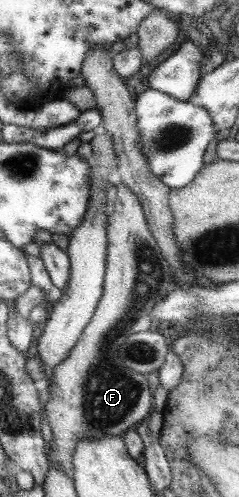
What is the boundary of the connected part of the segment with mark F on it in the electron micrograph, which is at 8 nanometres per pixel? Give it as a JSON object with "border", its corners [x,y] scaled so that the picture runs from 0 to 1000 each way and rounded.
{"border":[[[527,372],[469,382],[439,453],[452,487],[431,577],[406,620],[351,656],[285,714],[222,740],[201,763],[213,795],[180,813],[213,863],[192,895],[197,922],[243,934],[297,964],[297,915],[335,883],[510,877],[556,851],[603,845],[636,827],[640,805],[611,755],[519,738],[485,700],[540,676],[619,664],[623,622],[724,586],[715,545],[611,451],[577,400]]]}

